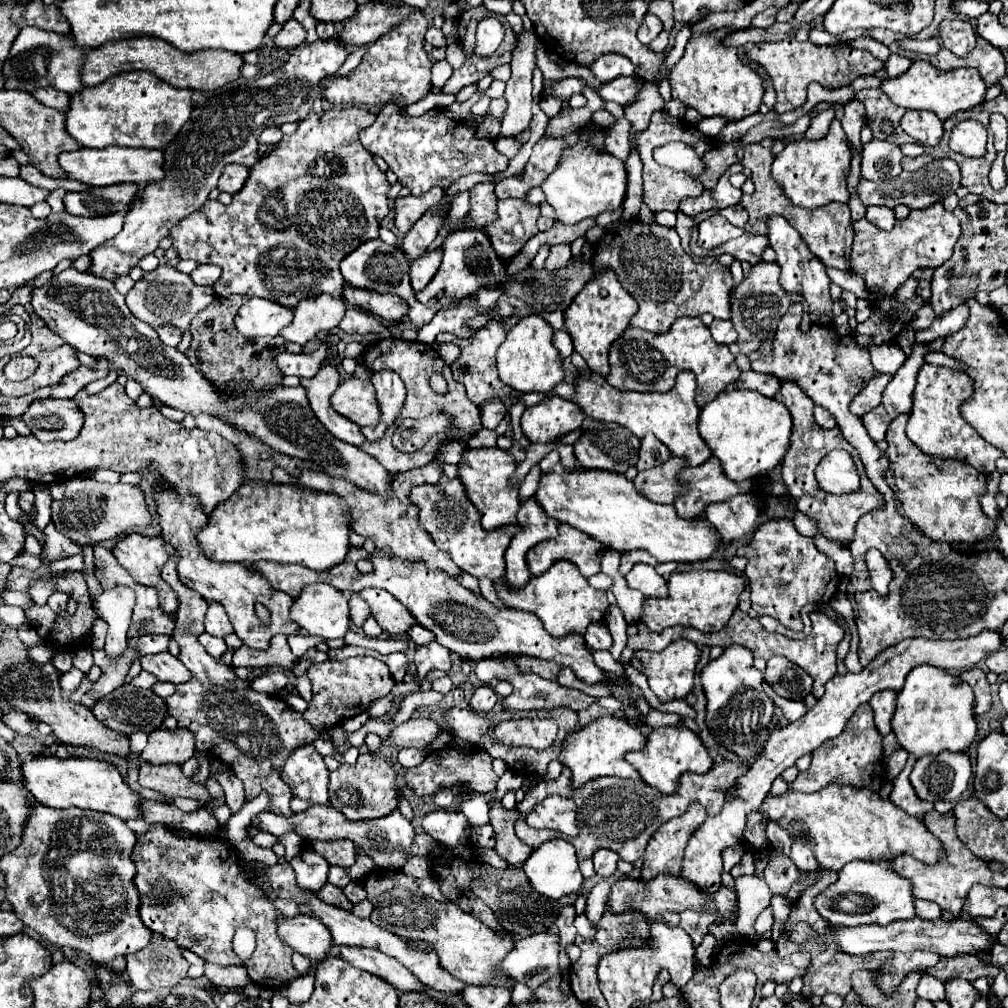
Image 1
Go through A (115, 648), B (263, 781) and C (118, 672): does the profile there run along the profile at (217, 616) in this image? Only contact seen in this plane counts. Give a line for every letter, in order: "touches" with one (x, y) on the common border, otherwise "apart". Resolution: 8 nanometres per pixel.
A: apart
B: touches (205, 617)
C: apart

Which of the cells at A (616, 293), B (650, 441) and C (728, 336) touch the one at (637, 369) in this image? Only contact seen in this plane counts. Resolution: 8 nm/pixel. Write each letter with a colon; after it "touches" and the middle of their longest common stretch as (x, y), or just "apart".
A: touches (609, 349)
B: apart
C: touches (714, 338)

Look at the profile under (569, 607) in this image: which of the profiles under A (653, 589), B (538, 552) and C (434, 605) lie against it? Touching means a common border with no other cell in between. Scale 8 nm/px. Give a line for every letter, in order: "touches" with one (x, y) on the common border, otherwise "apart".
A: apart
B: touches (568, 561)
C: touches (542, 623)

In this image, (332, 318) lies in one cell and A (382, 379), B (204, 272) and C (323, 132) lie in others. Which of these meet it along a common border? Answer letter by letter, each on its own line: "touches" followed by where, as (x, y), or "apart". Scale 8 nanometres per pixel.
A: apart
B: apart
C: touches (319, 294)

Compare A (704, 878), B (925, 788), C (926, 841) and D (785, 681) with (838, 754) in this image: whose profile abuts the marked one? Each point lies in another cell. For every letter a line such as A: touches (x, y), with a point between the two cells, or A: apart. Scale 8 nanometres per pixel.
A: touches (842, 730)
B: apart
C: touches (832, 782)
D: apart

